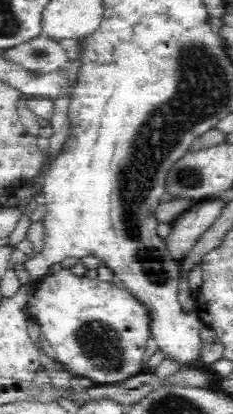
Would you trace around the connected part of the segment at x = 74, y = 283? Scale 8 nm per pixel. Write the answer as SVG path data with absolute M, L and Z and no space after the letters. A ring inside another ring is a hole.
M69 268L47 272L31 281L25 313L37 325L39 336L55 351L56 361L75 378L90 379L95 385L117 384L143 372L141 365L150 337L150 317L147 308L131 292L117 287L113 281L75 275Z

